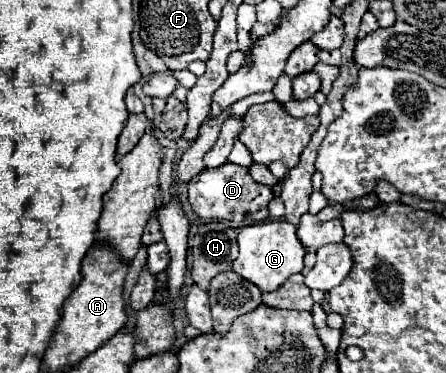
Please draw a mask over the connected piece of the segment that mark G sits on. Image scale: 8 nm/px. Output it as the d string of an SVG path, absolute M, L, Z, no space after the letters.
M270 219L270 221L260 221L254 225L242 227L238 235L238 247L240 247L240 253L234 259L232 269L240 277L256 283L260 291L278 289L290 275L300 273L304 267L306 249L296 237L296 227L292 223L286 223L284 219Z

